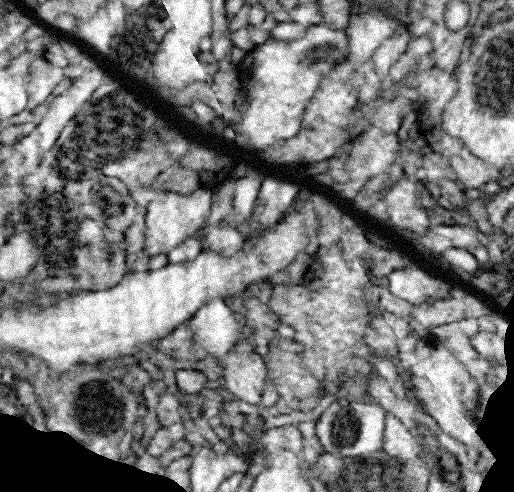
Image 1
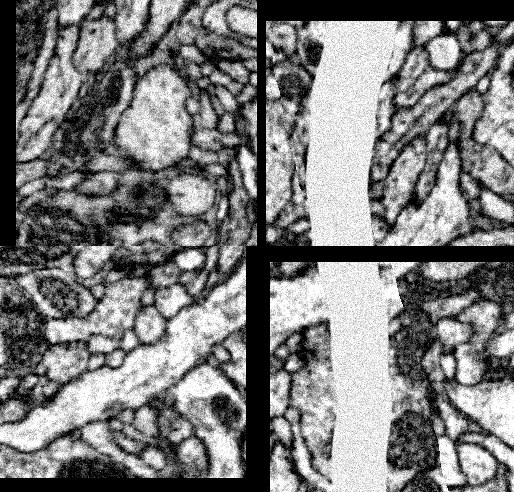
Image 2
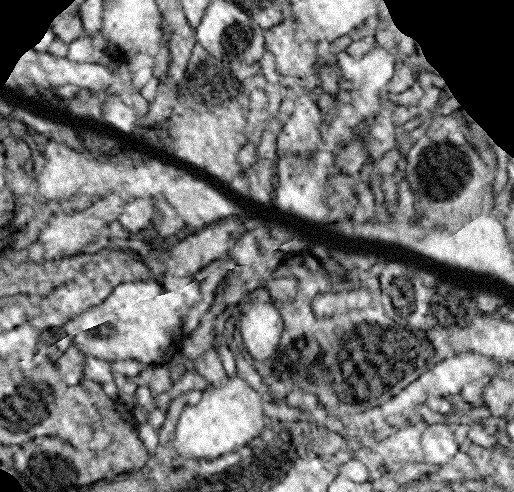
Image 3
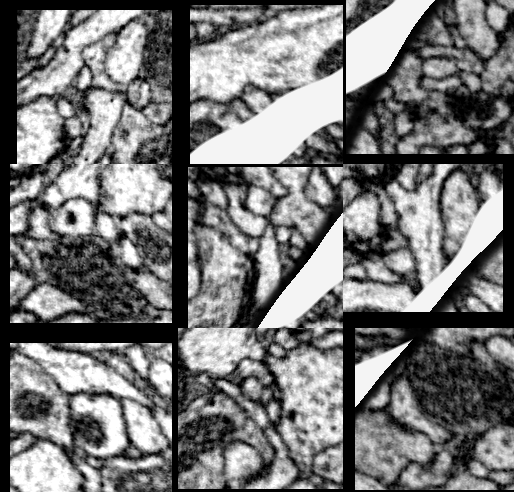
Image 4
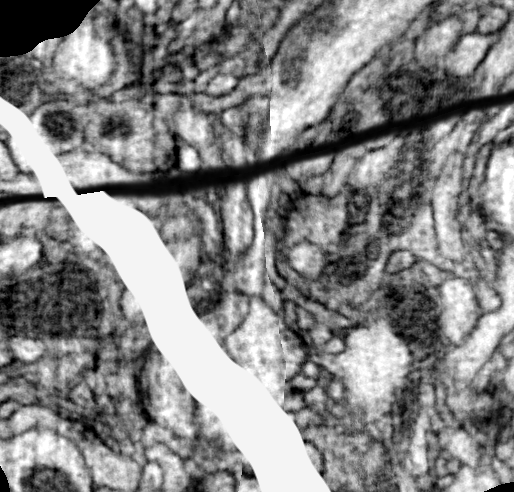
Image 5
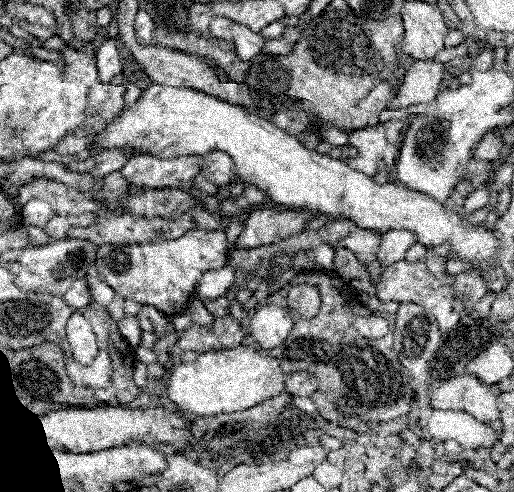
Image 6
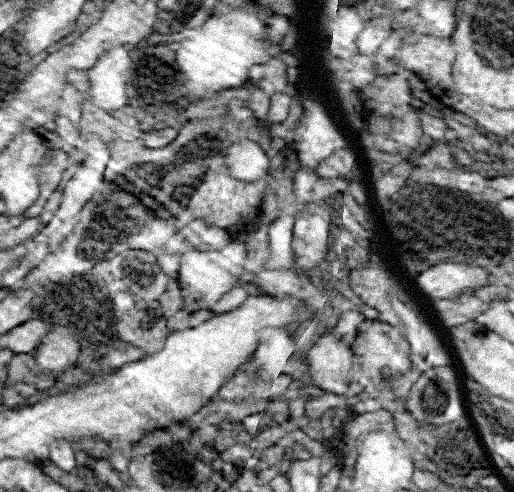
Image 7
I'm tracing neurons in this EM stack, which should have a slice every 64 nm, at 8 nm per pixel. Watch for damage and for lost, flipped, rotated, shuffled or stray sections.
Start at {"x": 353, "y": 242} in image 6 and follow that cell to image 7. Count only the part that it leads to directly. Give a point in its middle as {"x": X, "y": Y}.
{"x": 284, "y": 284}

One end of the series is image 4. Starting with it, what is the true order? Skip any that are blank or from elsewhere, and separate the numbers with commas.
4, 5, 7, 1, 3, 2, 6

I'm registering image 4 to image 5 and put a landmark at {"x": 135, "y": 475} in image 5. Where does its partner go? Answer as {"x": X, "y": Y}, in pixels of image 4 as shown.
{"x": 282, "y": 207}

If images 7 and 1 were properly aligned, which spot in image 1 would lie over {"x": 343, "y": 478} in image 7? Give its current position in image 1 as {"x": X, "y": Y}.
{"x": 243, "y": 486}

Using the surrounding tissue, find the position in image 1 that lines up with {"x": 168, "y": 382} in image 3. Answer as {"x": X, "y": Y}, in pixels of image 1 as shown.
{"x": 237, "y": 41}

